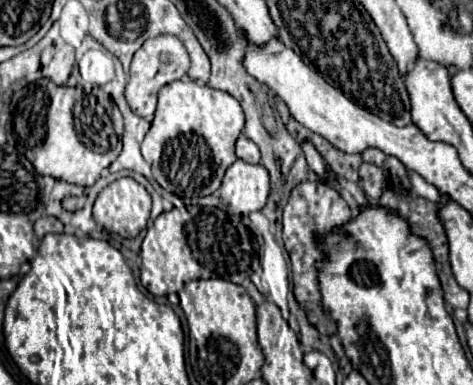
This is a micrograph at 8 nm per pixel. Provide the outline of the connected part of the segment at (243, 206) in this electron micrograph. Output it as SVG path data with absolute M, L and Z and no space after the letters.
M236 159L220 185L220 199L238 215L260 211L270 193L270 177L262 165Z

